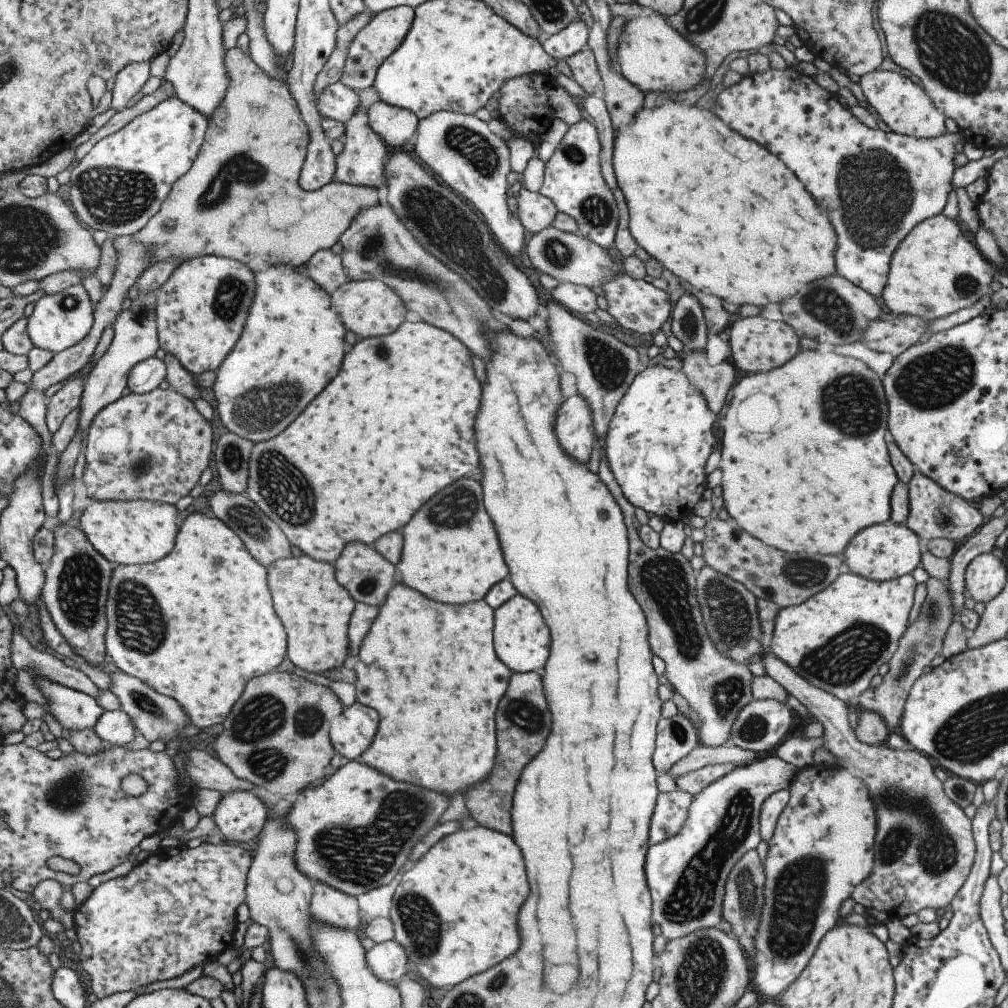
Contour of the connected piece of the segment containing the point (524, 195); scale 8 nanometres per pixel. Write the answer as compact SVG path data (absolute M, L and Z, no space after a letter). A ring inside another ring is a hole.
M521 187L515 200L516 218L523 229L537 233L551 225L557 212L551 200L524 187Z

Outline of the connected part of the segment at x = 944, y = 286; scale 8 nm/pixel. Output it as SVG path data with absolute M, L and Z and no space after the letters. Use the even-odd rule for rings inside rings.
M939 214L916 224L899 242L899 246L891 255L886 283L879 296L889 312L896 315L919 316L930 322L961 308L967 308L983 295L991 293L988 286L993 281L991 277L994 272L995 268L983 258L975 245L965 239L955 221Z

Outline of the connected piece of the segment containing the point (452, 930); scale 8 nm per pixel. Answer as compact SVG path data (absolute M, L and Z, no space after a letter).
M470 823L433 844L399 878L394 888L388 918L392 924L393 941L401 946L411 968L410 974L433 989L449 990L473 974L479 974L519 948L517 910L529 894L523 856L515 842L499 832Z

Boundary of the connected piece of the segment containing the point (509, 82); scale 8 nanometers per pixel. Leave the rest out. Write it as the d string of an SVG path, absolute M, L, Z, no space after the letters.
M524 73L523 75L506 79L497 90L497 108L491 112L491 118L498 119L507 127L509 138L503 140L505 144L514 137L523 138L529 143L541 139L550 127L553 114L548 104L548 93L555 84L555 78L549 73Z

